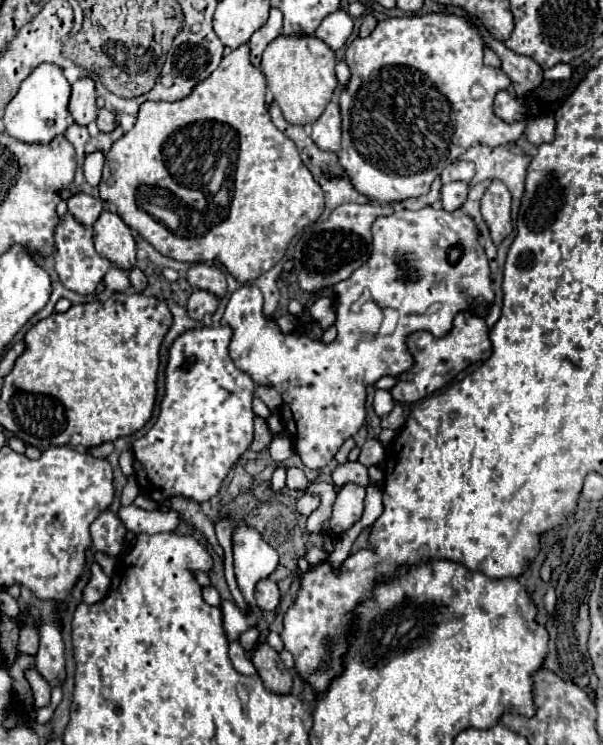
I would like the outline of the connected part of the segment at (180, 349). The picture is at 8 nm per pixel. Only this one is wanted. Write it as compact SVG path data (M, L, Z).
M203 327L183 333L169 349L165 399L157 423L133 443L135 479L141 495L155 503L173 497L209 501L253 441L251 401L255 383L229 357L229 327Z

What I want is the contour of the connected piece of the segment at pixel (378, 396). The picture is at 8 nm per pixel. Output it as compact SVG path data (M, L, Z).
M379 389L379 391L375 393L375 401L373 401L373 409L375 409L375 413L377 413L379 417L383 417L383 415L391 413L393 407L395 407L395 401L393 401L391 393L385 391L385 389Z

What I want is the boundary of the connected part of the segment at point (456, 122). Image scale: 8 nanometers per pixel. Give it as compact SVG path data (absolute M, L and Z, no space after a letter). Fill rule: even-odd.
M429 13L429 15L413 15L413 17L393 17L393 19L385 19L381 21L373 33L365 39L355 39L349 47L347 47L347 53L345 53L345 61L351 69L351 79L345 87L345 91L349 93L351 101L353 101L353 107L341 107L341 117L343 117L343 149L341 149L341 155L339 155L339 161L341 161L341 167L345 169L351 185L365 197L369 197L373 203L379 203L379 205L391 205L391 203L399 203L399 201L405 201L405 199L411 199L411 197L419 197L419 195L425 195L429 193L429 187L431 183L441 175L441 171L451 165L453 161L457 161L471 145L475 143L483 143L483 145L489 145L489 147L497 147L497 145L507 145L507 143L515 143L527 123L525 121L515 121L515 123L505 123L505 121L499 121L497 115L493 113L493 99L495 99L495 93L501 91L501 89L507 89L511 85L511 79L501 71L501 69L495 69L495 67L487 67L483 63L483 41L477 33L477 29L473 29L467 19L459 17L459 15L449 15L449 13Z

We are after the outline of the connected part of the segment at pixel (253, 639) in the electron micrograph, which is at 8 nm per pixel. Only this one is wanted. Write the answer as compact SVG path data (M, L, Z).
M249 627L247 631L243 631L239 635L239 643L245 647L245 649L251 649L255 643L257 643L257 637L259 637L259 631L255 627Z

